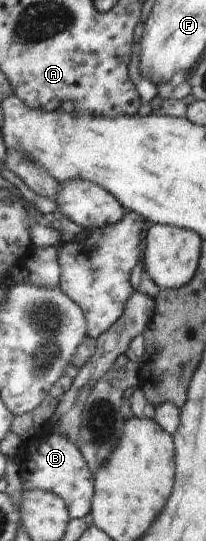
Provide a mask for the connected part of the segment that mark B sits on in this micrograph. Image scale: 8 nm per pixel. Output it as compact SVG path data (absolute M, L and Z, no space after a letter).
M46 423L36 428L35 433L22 442L23 459L19 460L22 491L38 490L56 492L65 498L70 517L83 519L91 509L94 494L94 475L89 469L82 452L65 434L56 431L54 424Z

